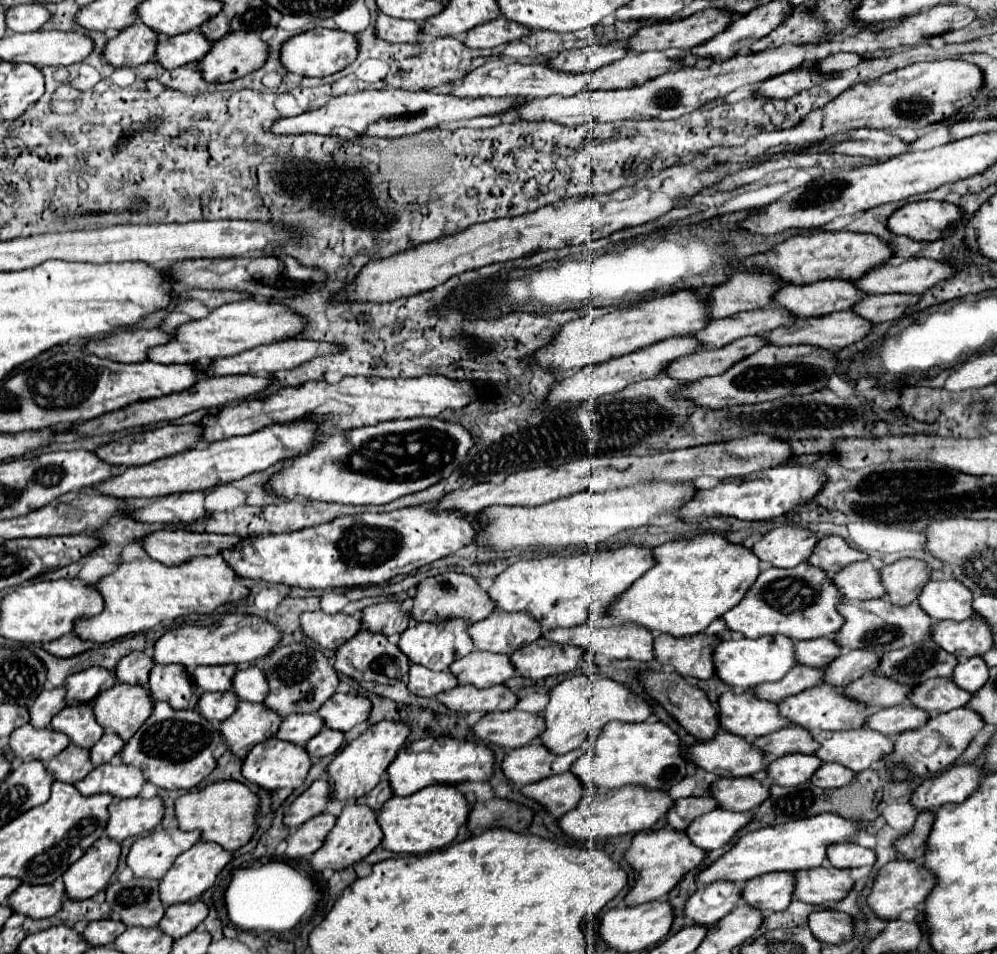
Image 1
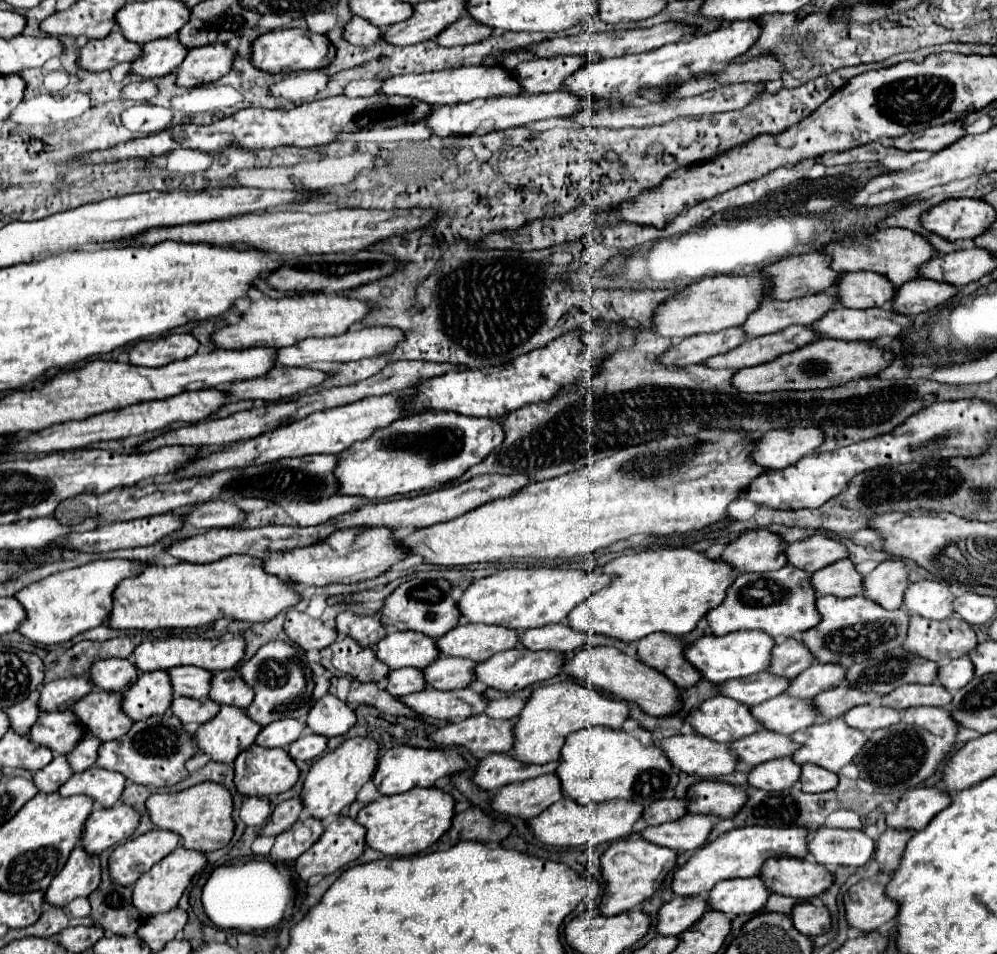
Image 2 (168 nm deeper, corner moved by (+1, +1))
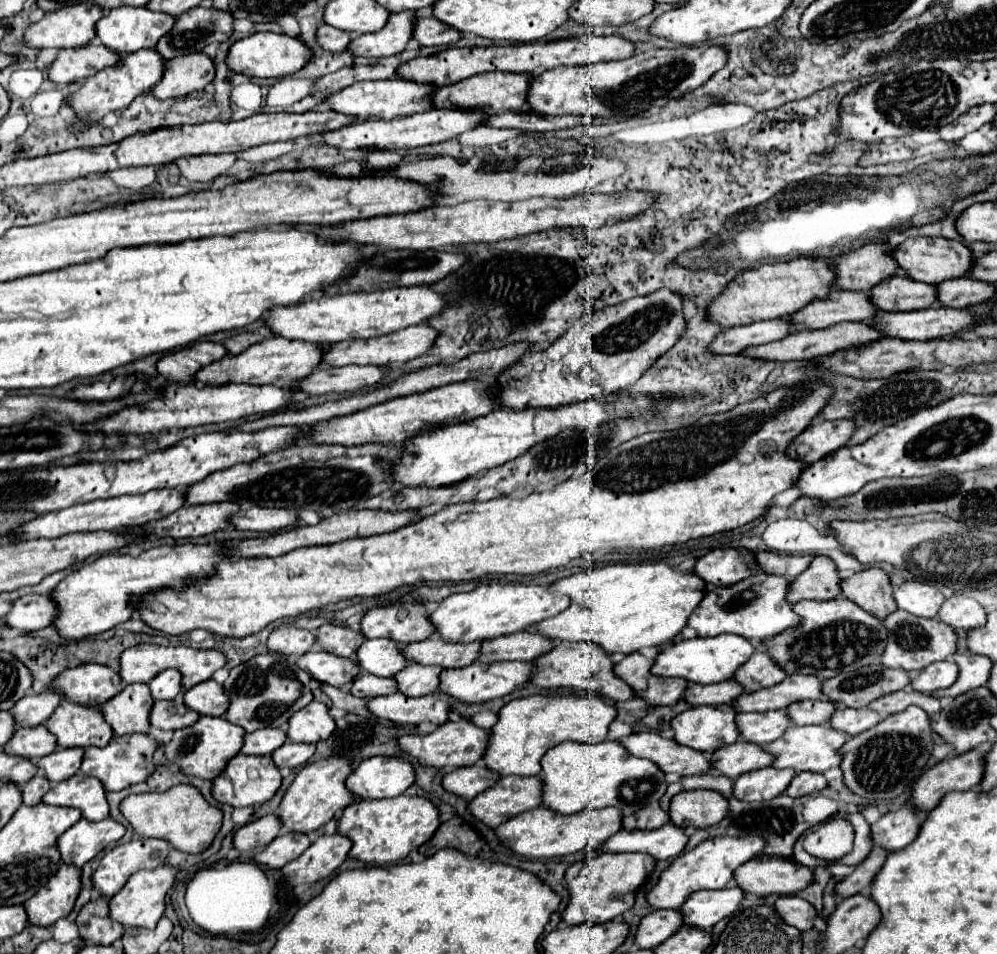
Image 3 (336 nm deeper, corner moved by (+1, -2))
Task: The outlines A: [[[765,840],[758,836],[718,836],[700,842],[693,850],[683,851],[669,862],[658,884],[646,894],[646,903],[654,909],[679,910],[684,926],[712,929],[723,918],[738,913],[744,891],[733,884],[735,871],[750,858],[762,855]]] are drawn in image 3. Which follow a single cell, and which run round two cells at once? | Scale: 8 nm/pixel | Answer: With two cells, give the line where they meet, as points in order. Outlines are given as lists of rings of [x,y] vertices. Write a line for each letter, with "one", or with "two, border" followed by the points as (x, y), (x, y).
A: two, border (732, 884), (725, 885), (719, 889), (697, 890), (685, 899), (679, 909)

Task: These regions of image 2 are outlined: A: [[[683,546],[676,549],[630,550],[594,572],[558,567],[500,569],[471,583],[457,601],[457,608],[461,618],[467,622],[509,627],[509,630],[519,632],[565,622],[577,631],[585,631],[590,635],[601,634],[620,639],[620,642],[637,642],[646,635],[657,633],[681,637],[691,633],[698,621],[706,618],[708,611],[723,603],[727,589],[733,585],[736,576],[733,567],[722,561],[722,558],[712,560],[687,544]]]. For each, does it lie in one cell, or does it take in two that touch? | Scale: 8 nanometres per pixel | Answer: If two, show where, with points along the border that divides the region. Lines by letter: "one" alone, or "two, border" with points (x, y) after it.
A: two, border (599, 570), (608, 573), (614, 578), (606, 586), (582, 600), (567, 615), (566, 622)

